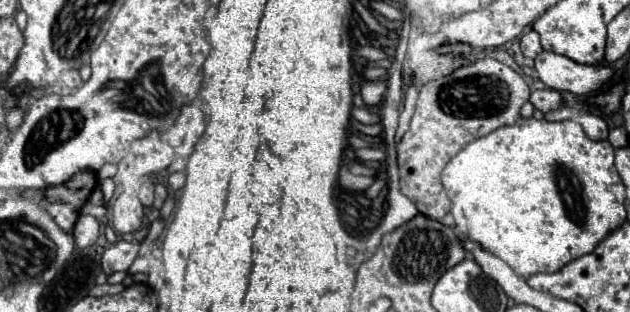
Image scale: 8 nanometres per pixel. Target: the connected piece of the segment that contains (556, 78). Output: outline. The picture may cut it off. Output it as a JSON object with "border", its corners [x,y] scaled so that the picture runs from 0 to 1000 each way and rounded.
{"border":[[[857,167],[851,179],[854,250],[876,288],[908,295],[908,301],[940,301],[956,282],[971,244],[975,224],[968,205],[917,205],[883,167]]]}

